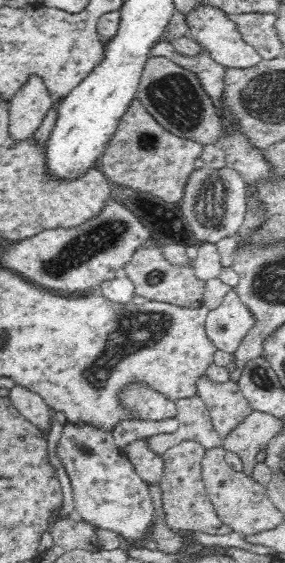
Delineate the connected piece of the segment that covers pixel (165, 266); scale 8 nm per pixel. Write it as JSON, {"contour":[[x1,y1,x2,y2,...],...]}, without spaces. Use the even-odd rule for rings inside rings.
{"contour":[[157,245,139,247,123,267,122,274,134,282,135,293,147,300,174,304,183,308,199,308,203,304,206,282,195,276,191,266,171,264]]}

